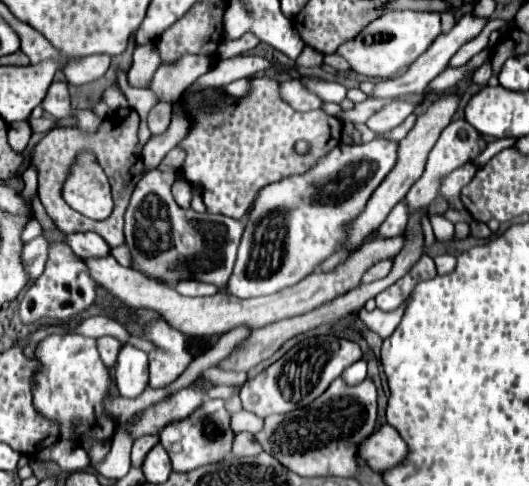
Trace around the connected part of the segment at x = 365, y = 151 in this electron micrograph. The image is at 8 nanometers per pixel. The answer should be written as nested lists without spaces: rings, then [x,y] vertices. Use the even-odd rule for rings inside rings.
[[[378,136],[368,144],[340,144],[328,156],[318,160],[318,164],[310,172],[302,176],[290,176],[286,180],[262,188],[258,200],[254,202],[246,218],[246,230],[238,248],[238,260],[224,290],[238,298],[268,296],[290,288],[308,274],[312,274],[318,264],[322,264],[340,248],[340,244],[344,242],[344,224],[354,220],[364,210],[368,198],[386,178],[386,174],[394,168],[396,160],[398,142]]]

